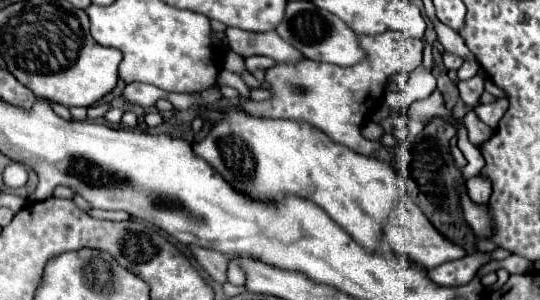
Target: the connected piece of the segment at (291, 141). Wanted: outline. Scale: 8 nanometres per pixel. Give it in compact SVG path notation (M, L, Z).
M230 112L228 118L216 122L206 140L194 144L194 152L202 156L212 168L216 168L236 190L256 198L276 198L282 194L296 194L318 204L328 216L334 218L358 244L364 248L378 248L382 224L388 218L394 202L404 196L398 188L396 172L386 162L352 152L346 146L334 144L318 128L296 120L268 120Z

